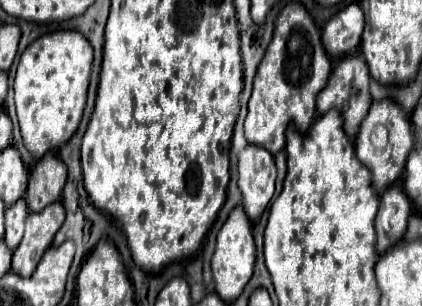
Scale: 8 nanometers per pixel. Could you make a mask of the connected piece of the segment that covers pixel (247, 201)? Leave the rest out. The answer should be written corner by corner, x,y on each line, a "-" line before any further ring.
248,144
238,154
238,186
242,190
242,206
250,220
260,218
274,194
276,162
274,156
256,144

